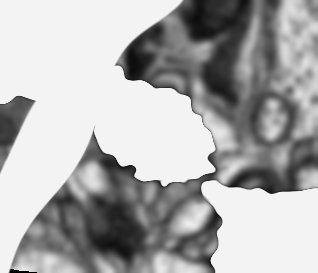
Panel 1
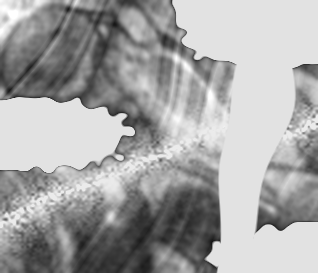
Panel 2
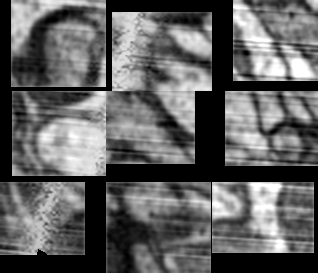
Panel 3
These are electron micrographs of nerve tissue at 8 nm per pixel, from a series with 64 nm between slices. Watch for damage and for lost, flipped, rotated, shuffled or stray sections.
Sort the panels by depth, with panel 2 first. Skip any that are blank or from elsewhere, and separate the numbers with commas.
2, 3, 1

